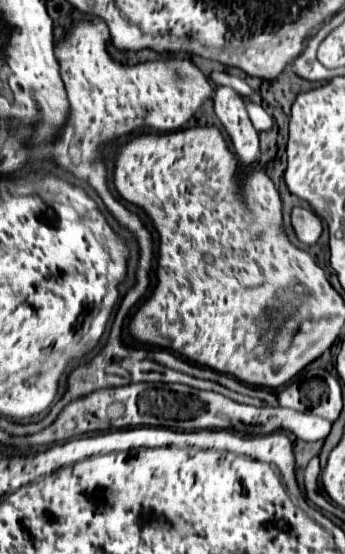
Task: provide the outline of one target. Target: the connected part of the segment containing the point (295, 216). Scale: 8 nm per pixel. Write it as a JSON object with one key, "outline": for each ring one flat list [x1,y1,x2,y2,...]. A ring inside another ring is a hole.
{"outline":[[304,207,292,209,292,227,294,227,298,239,306,245,316,243,322,233,322,223,320,223,318,215,312,213,310,209,304,209]]}

